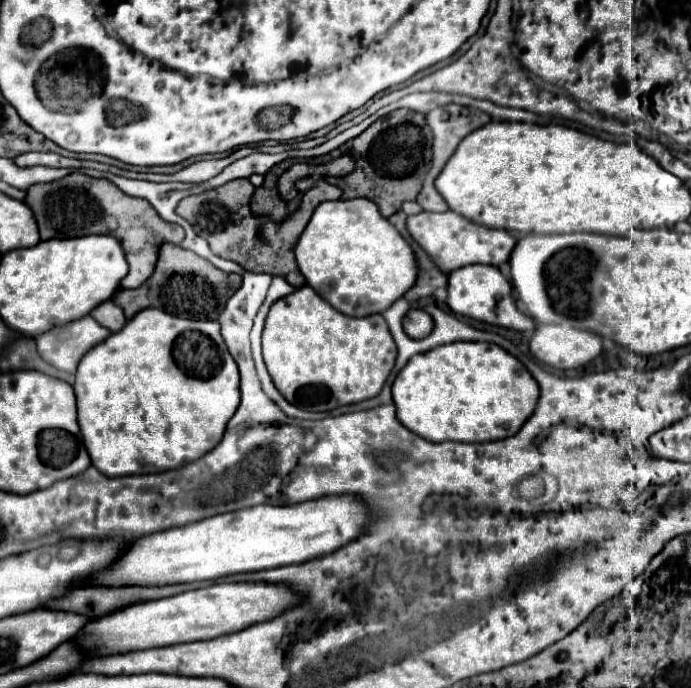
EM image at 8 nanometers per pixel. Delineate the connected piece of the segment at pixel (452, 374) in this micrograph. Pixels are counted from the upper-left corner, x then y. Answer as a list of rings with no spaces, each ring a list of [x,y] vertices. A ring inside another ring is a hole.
[[[457,341],[413,355],[395,377],[391,393],[397,407],[397,419],[415,435],[433,443],[483,443],[513,437],[521,429],[521,425],[529,419],[537,405],[539,385],[525,369],[525,365],[521,365],[511,353],[507,353],[499,345],[483,341]]]

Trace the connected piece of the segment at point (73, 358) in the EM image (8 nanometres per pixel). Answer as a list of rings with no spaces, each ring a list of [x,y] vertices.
[[[91,315],[65,327],[55,327],[35,339],[41,359],[59,371],[75,373],[81,357],[109,335],[109,329],[97,325]]]

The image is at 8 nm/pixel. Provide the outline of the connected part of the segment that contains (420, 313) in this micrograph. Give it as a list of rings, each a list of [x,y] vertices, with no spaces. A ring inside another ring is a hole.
[[[409,309],[409,313],[403,319],[403,329],[409,333],[411,339],[423,339],[433,329],[433,319],[423,309]]]

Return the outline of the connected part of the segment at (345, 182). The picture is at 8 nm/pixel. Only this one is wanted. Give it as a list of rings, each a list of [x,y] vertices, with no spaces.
[[[397,109],[385,119],[375,121],[359,137],[349,141],[349,153],[355,159],[355,169],[345,177],[337,177],[337,185],[343,191],[341,199],[365,197],[379,207],[383,217],[397,213],[401,203],[415,201],[421,189],[421,181],[431,165],[431,141],[433,133],[423,113]]]

